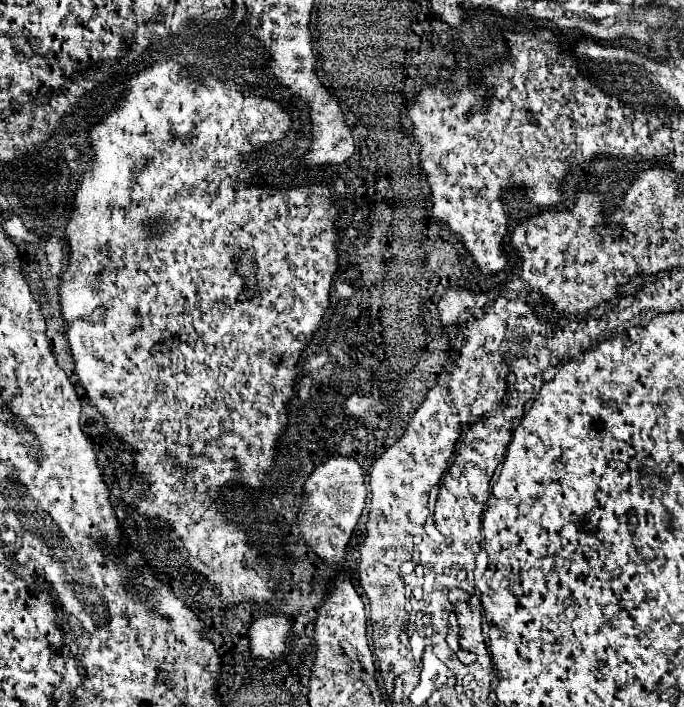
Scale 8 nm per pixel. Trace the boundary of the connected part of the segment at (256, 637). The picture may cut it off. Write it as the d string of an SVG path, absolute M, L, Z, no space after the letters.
M269 614L261 616L251 624L249 640L251 640L251 654L255 658L277 660L287 644L291 634L291 620L283 614Z

